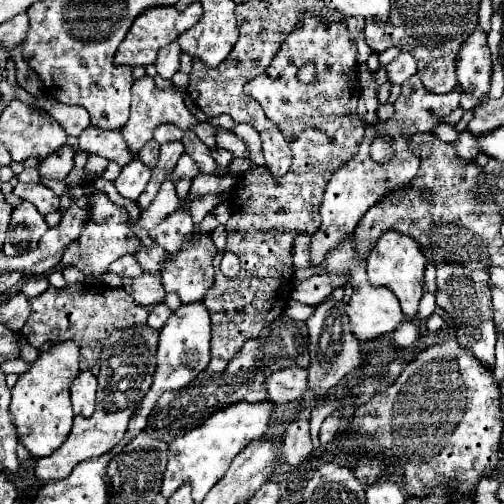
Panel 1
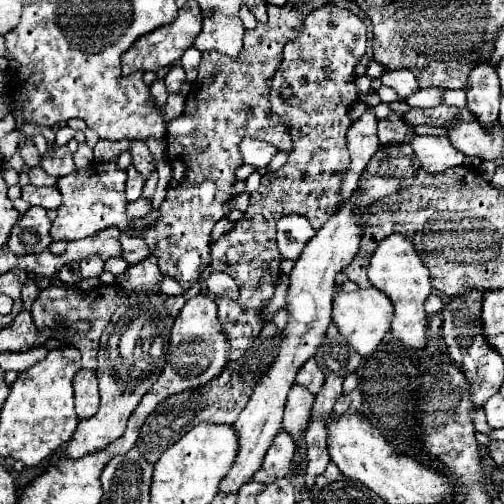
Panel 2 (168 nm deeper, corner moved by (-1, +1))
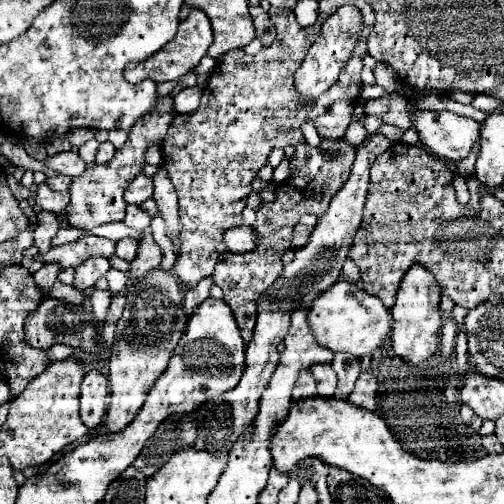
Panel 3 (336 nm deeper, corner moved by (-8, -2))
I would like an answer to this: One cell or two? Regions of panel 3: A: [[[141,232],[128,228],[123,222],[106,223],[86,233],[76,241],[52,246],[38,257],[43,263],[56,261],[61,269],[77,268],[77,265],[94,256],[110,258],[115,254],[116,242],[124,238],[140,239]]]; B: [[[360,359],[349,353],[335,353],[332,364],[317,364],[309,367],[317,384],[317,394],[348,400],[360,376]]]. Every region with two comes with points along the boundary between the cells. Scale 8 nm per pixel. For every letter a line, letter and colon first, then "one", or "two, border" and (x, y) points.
A: two, border (89, 233), (110, 238), (115, 242)
B: two, border (331, 364), (330, 366), (336, 376), (336, 387), (333, 395)

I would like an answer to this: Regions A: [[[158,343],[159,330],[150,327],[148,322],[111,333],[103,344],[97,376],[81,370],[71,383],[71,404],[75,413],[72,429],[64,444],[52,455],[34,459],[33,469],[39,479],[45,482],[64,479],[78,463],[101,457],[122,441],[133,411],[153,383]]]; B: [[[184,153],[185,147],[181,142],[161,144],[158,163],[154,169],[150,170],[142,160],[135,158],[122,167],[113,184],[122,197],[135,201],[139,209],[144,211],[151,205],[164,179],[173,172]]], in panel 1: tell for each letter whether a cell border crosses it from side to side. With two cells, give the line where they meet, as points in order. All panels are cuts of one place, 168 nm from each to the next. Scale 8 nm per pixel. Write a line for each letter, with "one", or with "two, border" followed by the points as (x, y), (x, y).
A: two, border (97, 376), (96, 399), (92, 414), (89, 416), (75, 415)
B: two, border (151, 170), (149, 180), (135, 201)

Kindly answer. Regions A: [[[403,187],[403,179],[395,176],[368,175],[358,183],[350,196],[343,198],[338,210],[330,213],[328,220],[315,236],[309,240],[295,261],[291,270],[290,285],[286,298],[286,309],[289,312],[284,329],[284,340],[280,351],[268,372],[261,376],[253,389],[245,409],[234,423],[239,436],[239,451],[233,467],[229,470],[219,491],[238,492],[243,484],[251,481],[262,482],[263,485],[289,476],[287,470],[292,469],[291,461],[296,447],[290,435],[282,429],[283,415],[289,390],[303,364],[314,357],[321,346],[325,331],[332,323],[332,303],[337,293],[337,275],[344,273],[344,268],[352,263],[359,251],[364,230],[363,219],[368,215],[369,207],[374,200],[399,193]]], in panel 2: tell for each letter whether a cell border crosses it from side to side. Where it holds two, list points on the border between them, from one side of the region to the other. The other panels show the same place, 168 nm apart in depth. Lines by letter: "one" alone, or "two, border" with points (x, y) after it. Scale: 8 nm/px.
A: two, border (283, 430), (270, 443), (261, 460), (260, 467), (252, 475), (253, 478)

